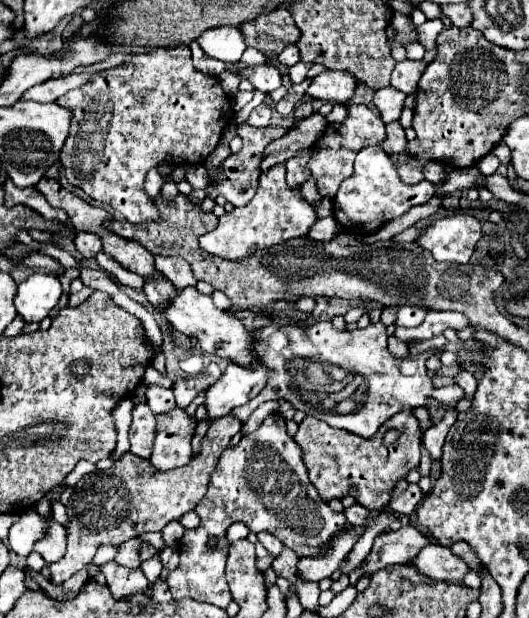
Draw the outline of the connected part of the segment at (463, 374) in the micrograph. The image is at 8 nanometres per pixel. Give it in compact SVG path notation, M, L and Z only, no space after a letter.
M460 370L460 374L456 376L456 384L464 388L464 392L466 392L466 396L468 396L468 398L472 398L472 396L474 396L474 390L476 390L478 380L476 380L468 370Z

